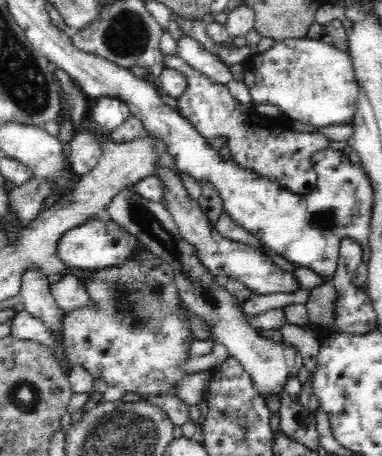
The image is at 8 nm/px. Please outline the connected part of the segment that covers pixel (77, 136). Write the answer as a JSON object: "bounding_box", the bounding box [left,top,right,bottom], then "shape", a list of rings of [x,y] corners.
{"bounding_box":[68,129,103,177],"shape":[[[80,129],[76,130],[69,145],[68,163],[70,169],[80,177],[90,174],[103,151],[98,145],[98,139],[94,135],[88,135],[84,129]]]}

